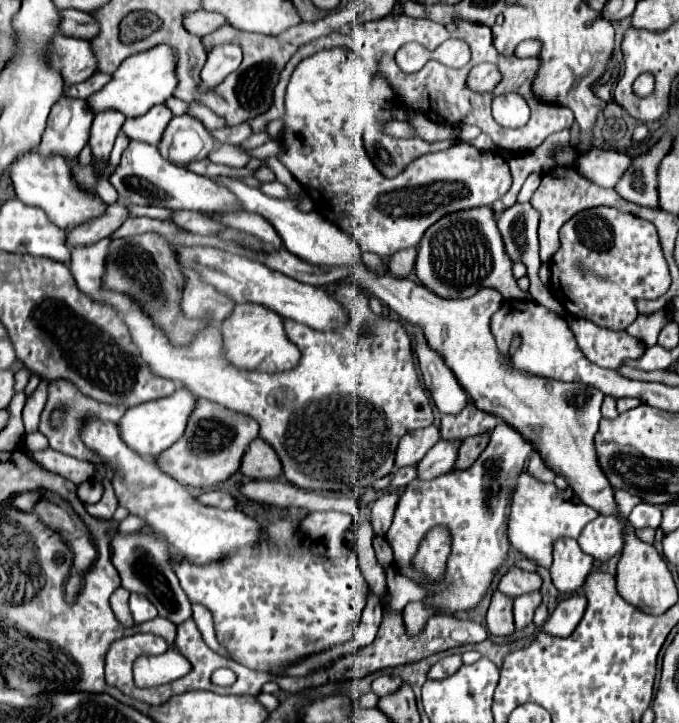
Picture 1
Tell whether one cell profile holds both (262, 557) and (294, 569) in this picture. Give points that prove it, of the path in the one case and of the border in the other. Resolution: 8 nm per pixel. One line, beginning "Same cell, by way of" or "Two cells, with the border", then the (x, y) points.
Same cell, by way of (287, 565)

